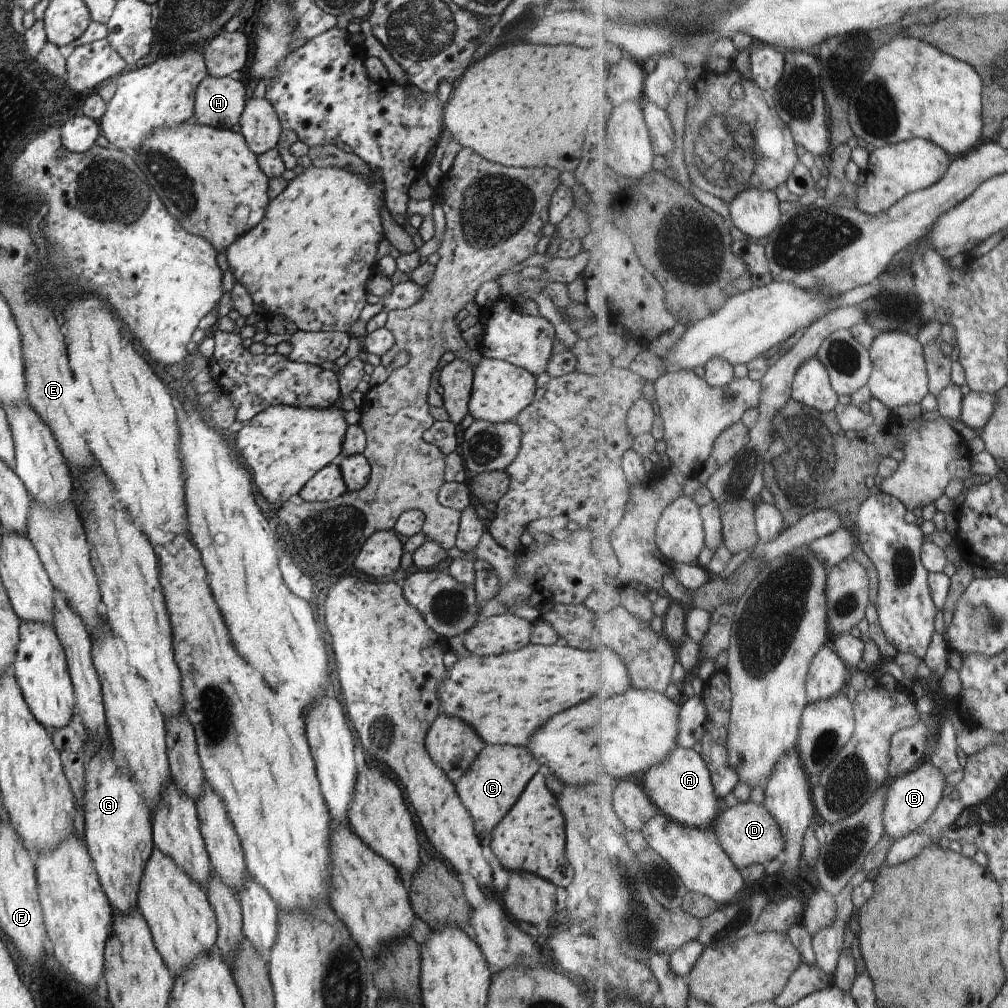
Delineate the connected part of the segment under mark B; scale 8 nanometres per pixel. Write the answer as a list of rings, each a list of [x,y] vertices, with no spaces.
[[[931,760],[921,763],[921,765],[908,775],[903,775],[892,781],[892,792],[890,792],[890,800],[888,800],[888,812],[886,812],[886,828],[890,836],[894,836],[896,840],[916,832],[920,827],[925,825],[936,814],[940,808],[948,784],[946,772],[942,768],[938,768]]]

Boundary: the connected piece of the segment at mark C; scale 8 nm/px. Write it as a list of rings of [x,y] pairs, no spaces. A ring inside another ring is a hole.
[[[488,744],[480,751],[470,770],[455,783],[462,804],[472,814],[474,830],[482,845],[491,844],[492,830],[514,806],[528,782],[532,780],[532,776],[540,772],[538,768],[541,768],[538,760],[522,746]]]

